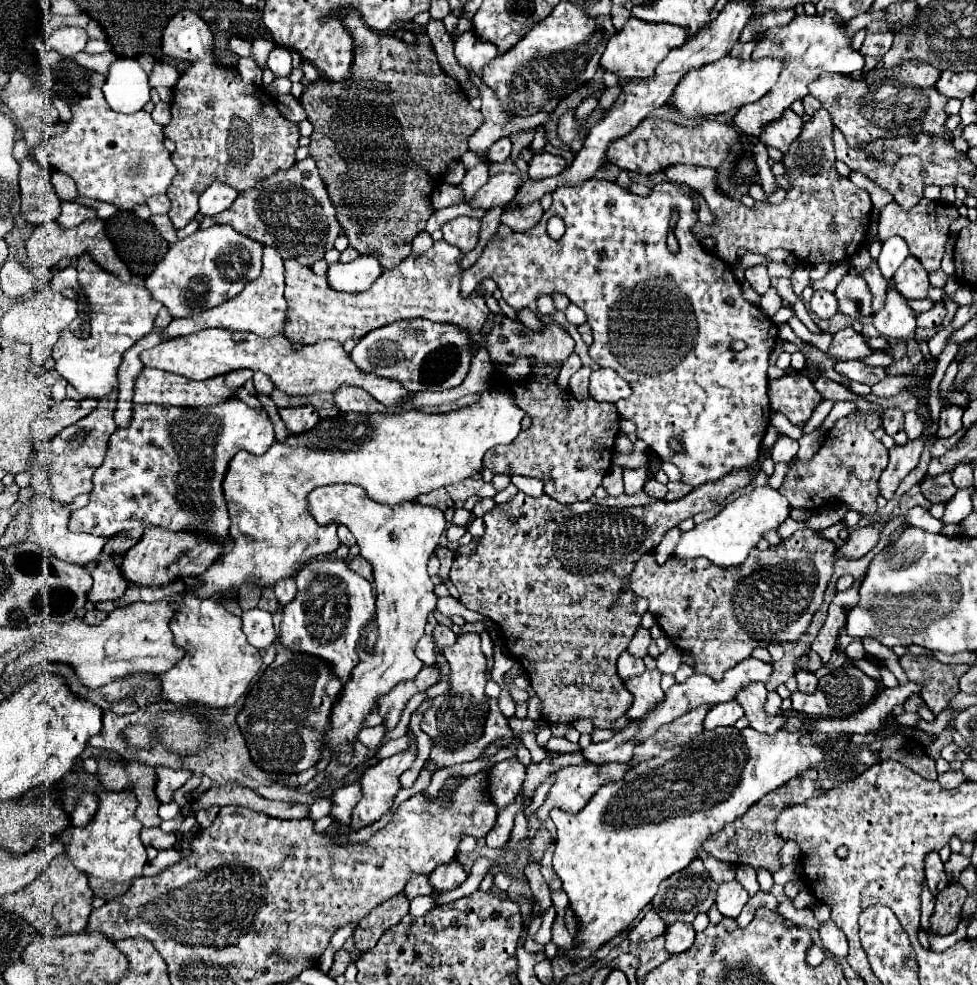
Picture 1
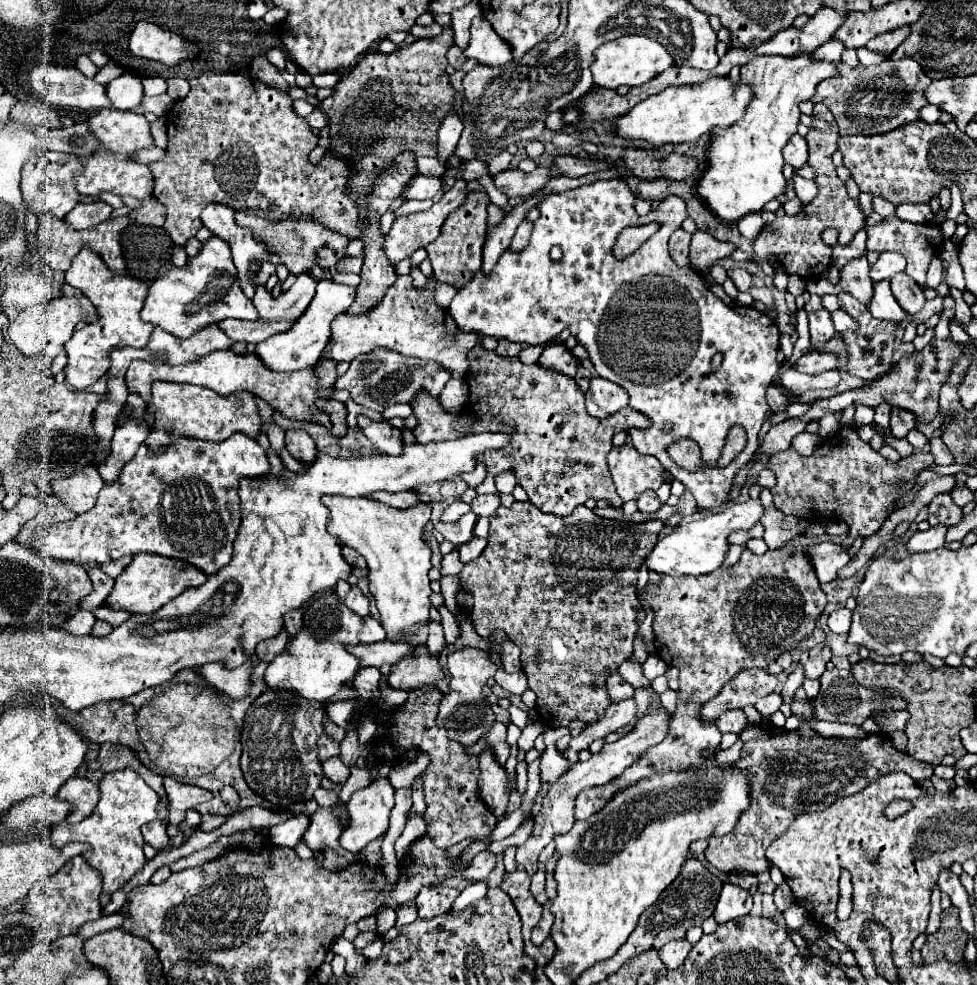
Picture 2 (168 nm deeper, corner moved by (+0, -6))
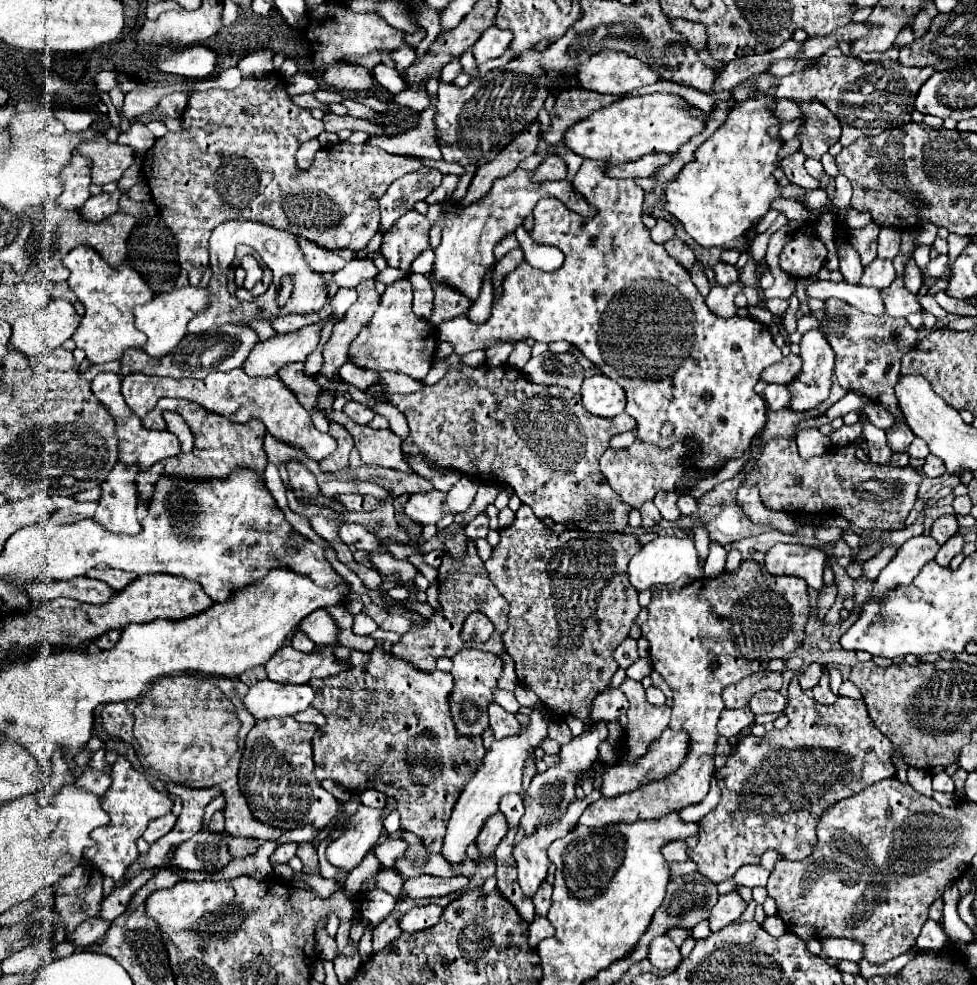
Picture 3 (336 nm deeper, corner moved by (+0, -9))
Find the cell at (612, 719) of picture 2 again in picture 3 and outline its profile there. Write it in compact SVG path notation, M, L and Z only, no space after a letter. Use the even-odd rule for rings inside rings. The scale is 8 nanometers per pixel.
M599 720L599 722L589 724L583 730L581 736L575 736L569 744L561 746L559 762L557 764L549 766L545 772L537 772L531 778L531 786L523 794L525 814L521 818L521 826L525 828L525 834L527 836L539 826L539 820L555 820L555 816L559 816L559 812L563 812L563 808L567 808L567 800L573 800L575 798L575 782L577 782L577 776L583 770L589 770L593 766L593 762L599 756L599 750L597 748L599 748L601 742L607 740L607 736L609 736L609 730L607 730L607 722L605 720Z

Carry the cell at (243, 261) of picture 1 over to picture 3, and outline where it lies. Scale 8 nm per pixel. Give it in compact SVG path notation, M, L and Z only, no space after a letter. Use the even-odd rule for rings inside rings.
M183 286L181 290L173 288L171 292L157 294L149 304L135 308L135 326L147 334L147 344L143 346L143 350L155 358L165 356L187 336L187 324L197 314L205 312L209 306L211 306L209 286Z

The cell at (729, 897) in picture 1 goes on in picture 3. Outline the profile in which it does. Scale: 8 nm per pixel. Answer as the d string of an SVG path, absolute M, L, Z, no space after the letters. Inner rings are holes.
M737 890L719 896L719 900L717 900L717 904L713 906L711 916L709 916L711 930L715 932L715 930L725 928L725 926L731 924L731 922L737 922L737 920L741 918L741 914L745 912L745 908L747 908L747 902L739 896Z

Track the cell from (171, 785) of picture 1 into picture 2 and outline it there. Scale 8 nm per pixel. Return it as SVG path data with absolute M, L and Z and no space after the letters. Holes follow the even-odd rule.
M163 777L163 787L169 795L169 835L179 833L179 825L185 821L185 813L189 809L195 809L199 803L209 801L213 797L207 789L185 785L171 777Z

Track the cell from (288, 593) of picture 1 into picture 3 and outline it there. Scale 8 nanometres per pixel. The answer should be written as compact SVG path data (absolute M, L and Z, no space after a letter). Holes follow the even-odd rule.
M297 630L293 636L291 636L291 646L293 648L299 648L301 652L311 652L311 648L315 648L315 642L301 630Z

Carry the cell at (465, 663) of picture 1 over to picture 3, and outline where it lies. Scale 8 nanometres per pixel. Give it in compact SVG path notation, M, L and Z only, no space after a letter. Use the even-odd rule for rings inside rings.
M463 648L463 652L457 652L455 658L451 658L451 660L453 660L451 676L455 680L453 692L449 696L451 718L461 736L481 736L483 730L489 726L487 704L493 700L493 688L503 670L503 662L499 656L477 650L477 648Z

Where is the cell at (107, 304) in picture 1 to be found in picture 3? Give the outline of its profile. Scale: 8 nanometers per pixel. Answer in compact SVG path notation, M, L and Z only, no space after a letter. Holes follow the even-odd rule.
M87 246L73 248L65 258L63 266L71 272L67 278L69 288L85 306L85 314L81 318L79 328L73 332L73 342L87 354L91 364L105 364L111 360L119 360L125 348L143 348L147 336L139 332L133 324L133 308L151 300L153 290L147 282L135 272L121 264L119 268L111 268L103 262L103 258Z

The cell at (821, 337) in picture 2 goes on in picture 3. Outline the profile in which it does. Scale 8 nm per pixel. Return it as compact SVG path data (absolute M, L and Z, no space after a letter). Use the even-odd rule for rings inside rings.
M819 328L805 332L799 346L803 372L799 380L791 382L791 390L795 392L791 410L809 410L819 406L829 396L835 352L827 342L827 334Z

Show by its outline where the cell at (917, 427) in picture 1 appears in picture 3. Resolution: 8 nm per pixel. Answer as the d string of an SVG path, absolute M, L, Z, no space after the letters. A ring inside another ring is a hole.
M915 438L915 440L911 442L907 454L909 454L911 458L925 458L925 456L929 454L929 448L927 448L927 444L925 444L921 438Z

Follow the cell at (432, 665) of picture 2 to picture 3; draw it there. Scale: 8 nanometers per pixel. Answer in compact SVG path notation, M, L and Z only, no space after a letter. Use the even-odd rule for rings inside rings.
M463 530L457 532L457 536L453 540L445 542L443 548L443 562L439 568L439 602L441 602L441 612L435 612L429 620L427 626L417 626L413 624L413 628L401 636L401 640L393 646L393 656L399 660L405 660L409 664L413 664L415 668L423 670L423 672L433 672L435 670L435 662L441 656L453 658L457 652L461 652L463 648L472 646L479 650L487 650L487 652L501 652L503 650L503 642L501 642L501 634L505 628L505 620L507 620L507 612L509 612L509 604L507 600L497 592L495 584L489 580L487 570L481 562L481 558L477 556L475 550L475 540L467 538L463 534ZM471 612L483 612L491 624L495 626L495 632L491 634L491 638L483 644L463 642L459 632L463 628L463 622L467 620L467 616Z

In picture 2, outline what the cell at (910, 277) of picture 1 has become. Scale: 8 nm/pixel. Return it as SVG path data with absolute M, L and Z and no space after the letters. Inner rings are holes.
M903 271L891 277L891 291L897 303L903 307L903 311L909 315L915 315L925 303L923 289L915 281L911 281L911 277L907 277Z

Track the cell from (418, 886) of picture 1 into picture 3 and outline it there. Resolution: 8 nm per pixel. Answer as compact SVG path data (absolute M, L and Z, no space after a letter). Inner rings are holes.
M389 916L373 930L373 952L383 950L391 940L399 938L401 934L403 934L403 930L399 928L399 918Z

